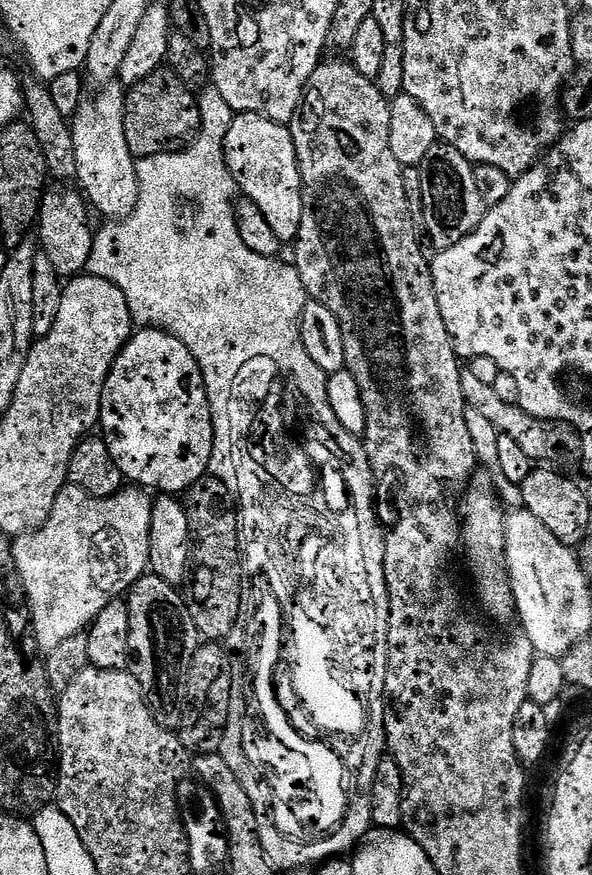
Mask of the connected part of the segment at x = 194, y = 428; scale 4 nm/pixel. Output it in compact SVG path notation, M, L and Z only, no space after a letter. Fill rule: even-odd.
M141 327L133 331L106 378L98 428L104 431L102 438L125 481L141 489L157 488L160 494L184 494L194 482L204 479L212 450L208 395L194 354L190 354L177 336L158 328Z

